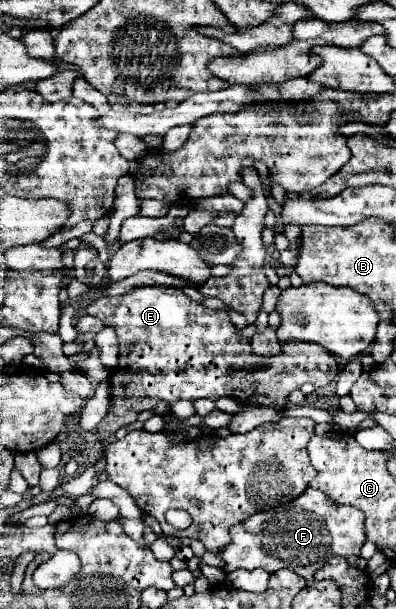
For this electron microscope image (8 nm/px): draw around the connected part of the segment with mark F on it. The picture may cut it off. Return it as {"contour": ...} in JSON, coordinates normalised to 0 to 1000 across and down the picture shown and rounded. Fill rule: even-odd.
{"contour":[[[775,803],[765,813],[720,829],[639,842],[614,859],[588,862],[583,892],[548,911],[563,921],[563,941],[583,941],[598,934],[634,938],[649,931],[664,931],[679,941],[730,934],[785,954],[795,938],[806,938],[821,918],[831,918],[836,911],[912,911],[912,898],[922,892],[917,856],[922,846],[907,836],[846,829],[806,803]]]}

